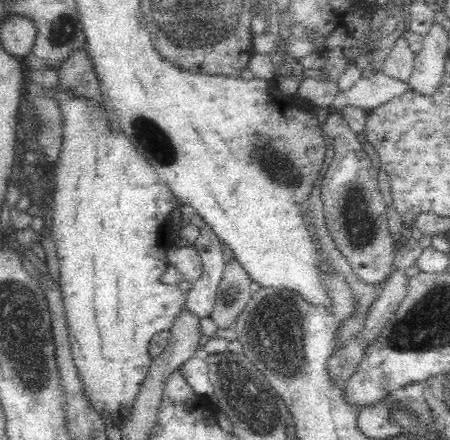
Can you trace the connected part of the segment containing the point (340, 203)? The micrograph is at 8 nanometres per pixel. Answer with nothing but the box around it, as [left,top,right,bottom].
[298,100,397,284]

